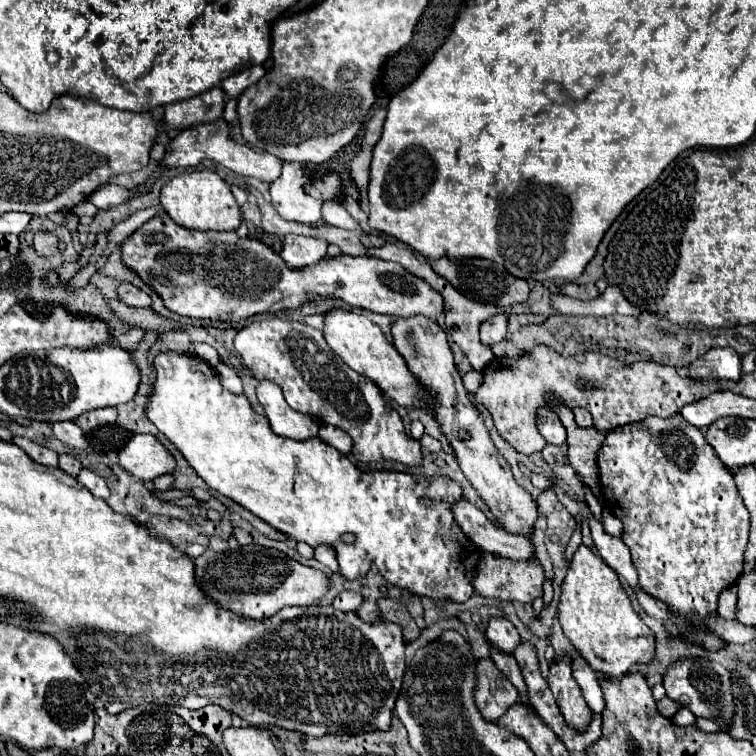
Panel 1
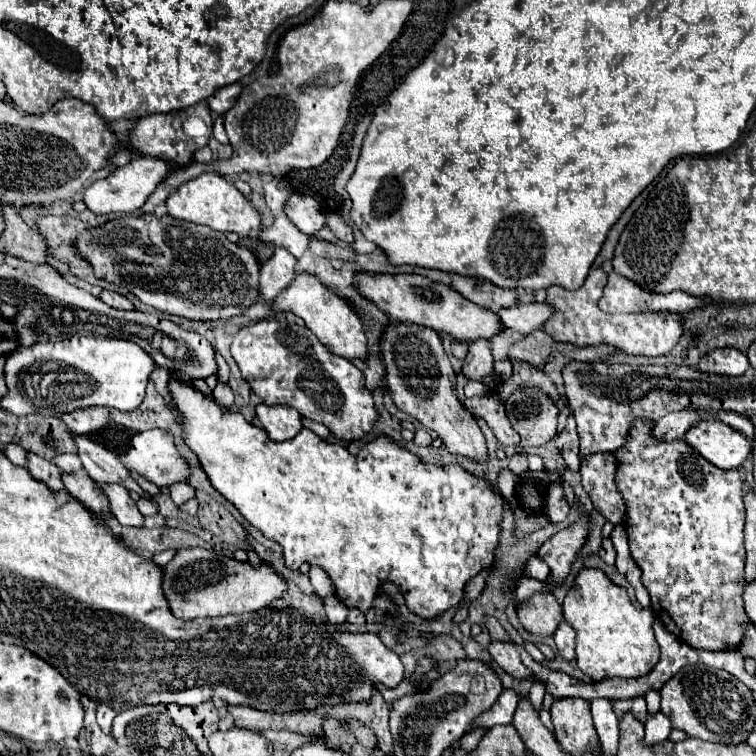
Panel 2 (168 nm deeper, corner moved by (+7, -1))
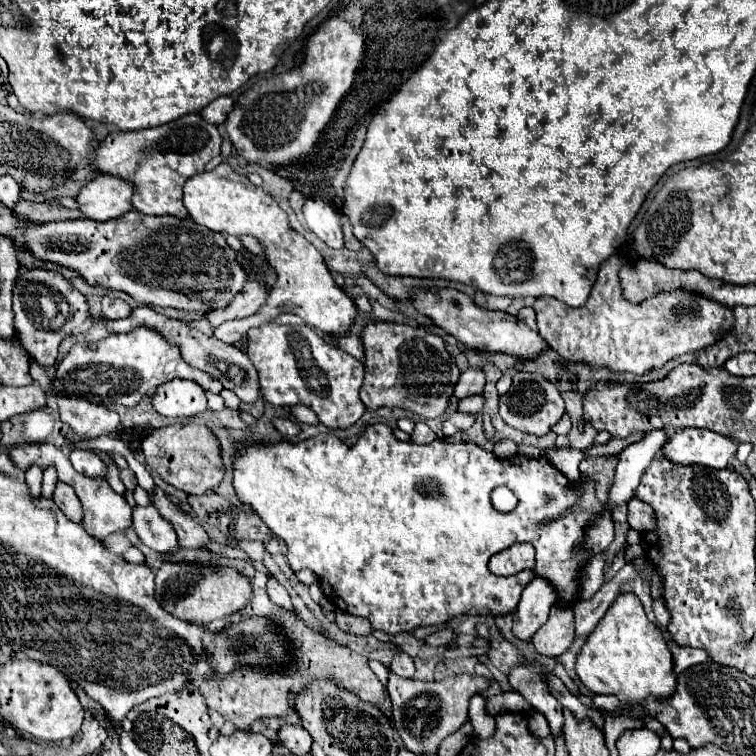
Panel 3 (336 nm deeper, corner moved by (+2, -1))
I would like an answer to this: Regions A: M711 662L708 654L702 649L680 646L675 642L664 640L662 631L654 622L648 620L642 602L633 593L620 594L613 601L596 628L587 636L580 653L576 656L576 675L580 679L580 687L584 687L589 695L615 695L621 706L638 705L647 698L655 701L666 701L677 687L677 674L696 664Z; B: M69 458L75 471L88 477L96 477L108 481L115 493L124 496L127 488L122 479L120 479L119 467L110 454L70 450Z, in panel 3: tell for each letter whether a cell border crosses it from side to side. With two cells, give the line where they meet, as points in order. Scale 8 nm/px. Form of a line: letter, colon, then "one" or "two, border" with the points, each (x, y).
A: two, border (667, 642), (667, 647), (672, 652), (673, 670), (677, 673)
B: two, border (98, 452), (100, 459), (106, 467), (105, 479)

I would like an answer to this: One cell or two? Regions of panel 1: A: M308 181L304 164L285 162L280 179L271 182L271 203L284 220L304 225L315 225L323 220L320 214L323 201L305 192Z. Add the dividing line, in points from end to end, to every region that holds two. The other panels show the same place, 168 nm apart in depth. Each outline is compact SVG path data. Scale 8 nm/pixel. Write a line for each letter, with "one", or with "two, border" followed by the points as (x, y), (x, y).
A: one

